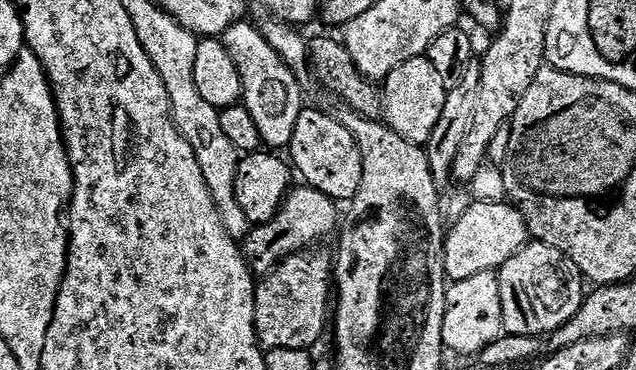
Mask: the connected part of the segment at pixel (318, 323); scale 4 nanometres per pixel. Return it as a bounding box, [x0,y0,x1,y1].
[255,249,335,351]

